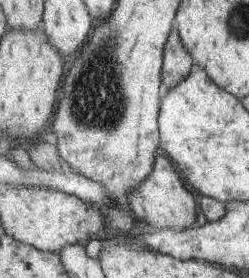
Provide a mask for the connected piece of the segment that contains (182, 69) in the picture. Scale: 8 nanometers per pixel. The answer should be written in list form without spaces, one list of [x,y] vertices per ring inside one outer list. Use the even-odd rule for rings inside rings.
[[[174,27],[171,39],[168,40],[168,46],[164,55],[164,84],[163,91],[166,94],[171,91],[181,80],[184,80],[193,69],[195,60],[193,54],[184,44],[179,30]]]

